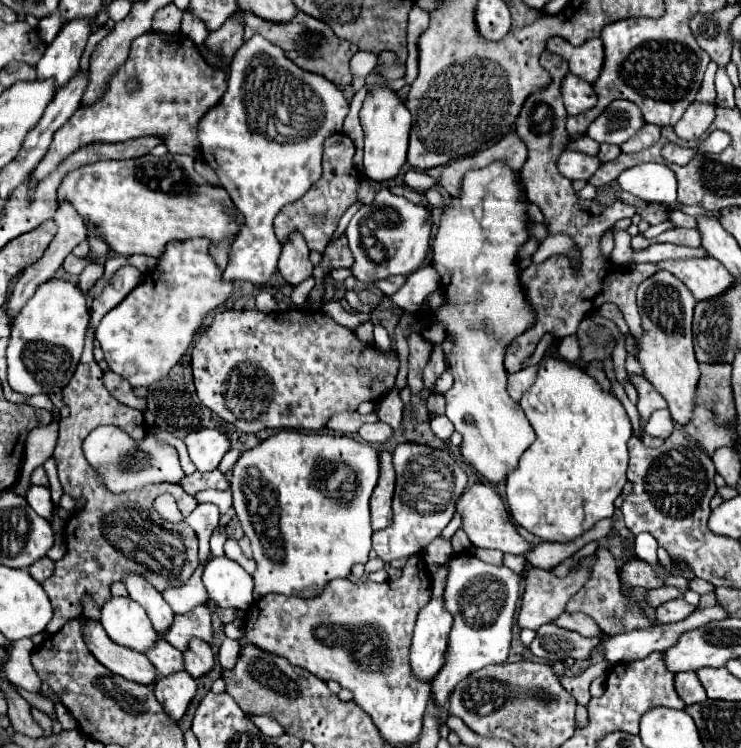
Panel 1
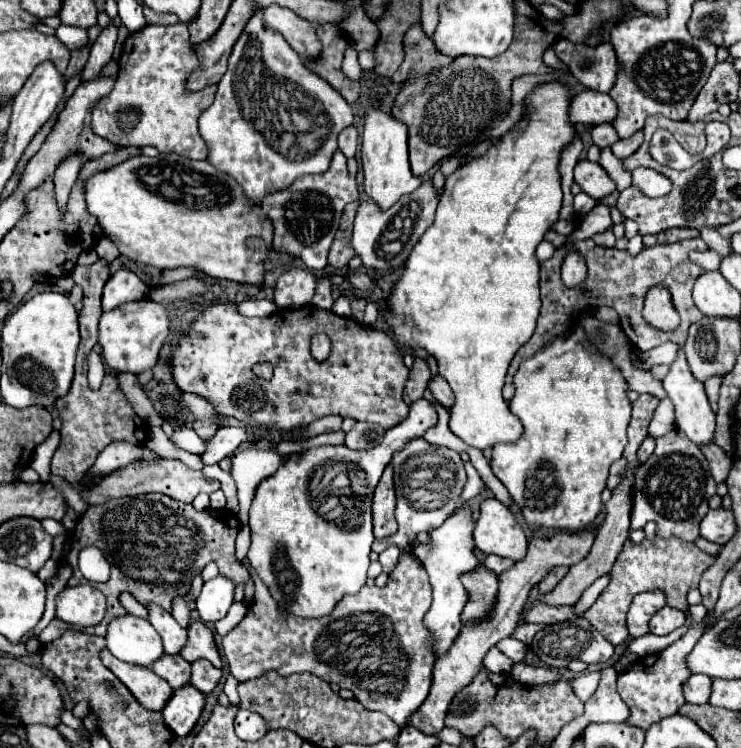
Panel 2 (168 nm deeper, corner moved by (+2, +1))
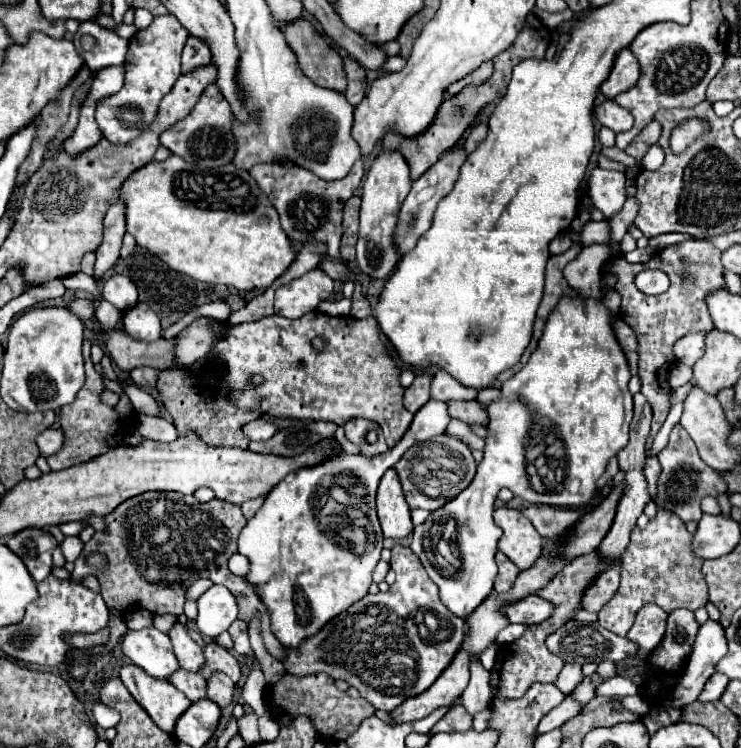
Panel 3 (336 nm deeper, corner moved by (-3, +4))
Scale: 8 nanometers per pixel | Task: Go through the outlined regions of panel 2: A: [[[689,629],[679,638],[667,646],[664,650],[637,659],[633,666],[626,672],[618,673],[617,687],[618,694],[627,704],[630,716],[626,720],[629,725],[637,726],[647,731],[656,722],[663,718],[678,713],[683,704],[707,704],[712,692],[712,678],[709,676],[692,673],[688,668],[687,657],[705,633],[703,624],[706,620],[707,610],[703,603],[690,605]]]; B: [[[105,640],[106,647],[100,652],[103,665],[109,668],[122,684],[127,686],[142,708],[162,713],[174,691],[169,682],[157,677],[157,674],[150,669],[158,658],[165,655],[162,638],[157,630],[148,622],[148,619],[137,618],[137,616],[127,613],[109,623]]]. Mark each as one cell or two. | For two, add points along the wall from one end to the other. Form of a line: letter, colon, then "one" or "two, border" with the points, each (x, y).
A: two, border (692, 673), (682, 685), (683, 697), (686, 702)
B: two, border (106, 647), (119, 660), (149, 668)

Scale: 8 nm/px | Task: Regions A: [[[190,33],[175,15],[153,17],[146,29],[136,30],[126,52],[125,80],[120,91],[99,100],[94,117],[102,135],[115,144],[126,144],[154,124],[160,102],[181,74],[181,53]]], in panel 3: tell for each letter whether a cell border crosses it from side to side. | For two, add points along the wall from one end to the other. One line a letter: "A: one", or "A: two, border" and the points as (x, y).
A: one

